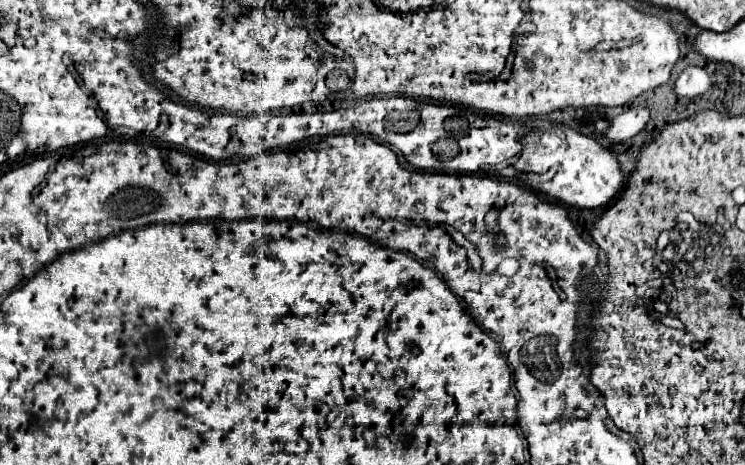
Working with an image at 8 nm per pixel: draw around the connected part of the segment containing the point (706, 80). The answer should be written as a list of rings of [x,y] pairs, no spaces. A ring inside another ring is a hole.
[[[686,67],[676,81],[676,93],[682,97],[698,97],[710,89],[714,89],[714,81],[702,67]]]

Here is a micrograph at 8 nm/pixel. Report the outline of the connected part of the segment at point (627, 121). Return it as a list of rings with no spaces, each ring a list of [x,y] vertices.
[[[636,107],[636,109],[624,111],[622,115],[618,115],[618,117],[614,119],[614,123],[610,125],[610,129],[606,131],[606,137],[608,137],[610,141],[616,141],[616,143],[618,143],[618,141],[626,141],[626,139],[634,137],[636,133],[640,133],[640,131],[644,129],[648,117],[650,117],[648,109]]]

